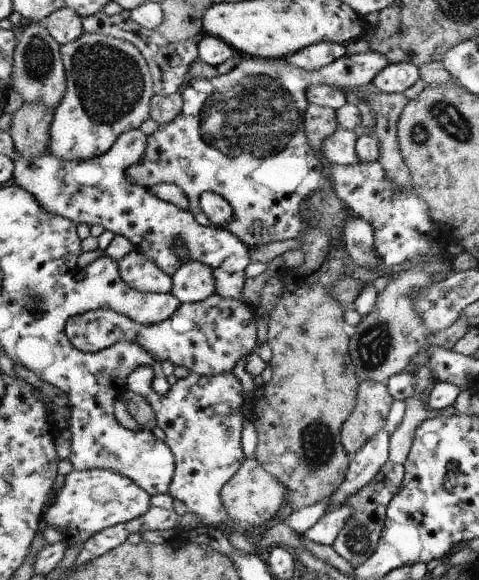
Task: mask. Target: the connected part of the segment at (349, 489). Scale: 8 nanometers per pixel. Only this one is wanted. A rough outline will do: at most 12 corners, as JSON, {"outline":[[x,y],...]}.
{"outline":[[378,431],[354,455],[326,513],[374,480],[388,460],[391,433]]}

